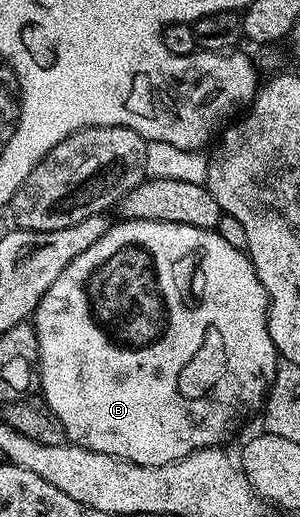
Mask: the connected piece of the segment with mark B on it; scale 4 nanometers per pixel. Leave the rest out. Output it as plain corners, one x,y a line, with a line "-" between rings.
121,220
114,223
79,258
75,258
51,282
47,294
39,302
31,317
33,329
37,331
39,342
39,392
55,410
55,418
63,422
63,430
68,443
81,448
111,454
139,466
167,466
176,460
187,458
200,448
216,448
224,445
225,439
252,414
264,405
269,388
277,373
279,353
269,333
269,296
263,282
259,282
255,266
242,249
223,242
216,230
200,228
190,224
175,222
155,222
154,220

